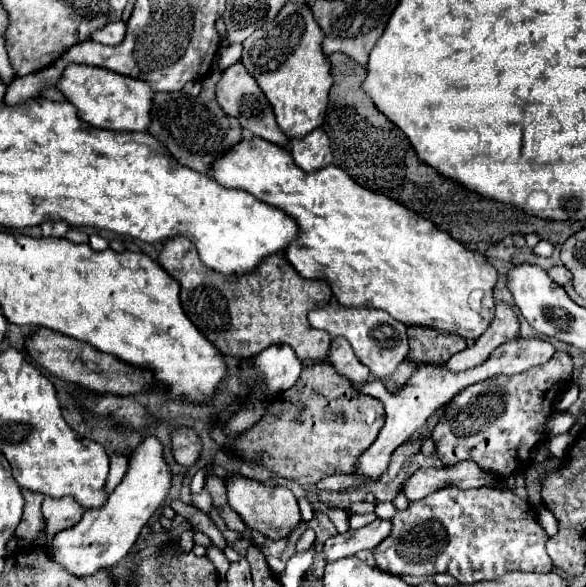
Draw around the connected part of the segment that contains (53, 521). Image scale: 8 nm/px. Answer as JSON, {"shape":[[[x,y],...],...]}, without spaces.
{"shape":[[[71,496],[67,498],[45,498],[43,500],[43,516],[47,522],[47,536],[45,540],[37,542],[35,546],[45,548],[47,542],[51,540],[51,536],[55,536],[57,532],[65,530],[65,528],[73,528],[73,524],[77,524],[77,520],[81,520],[81,516],[85,514],[85,508],[81,508],[75,500],[71,500]]]}

